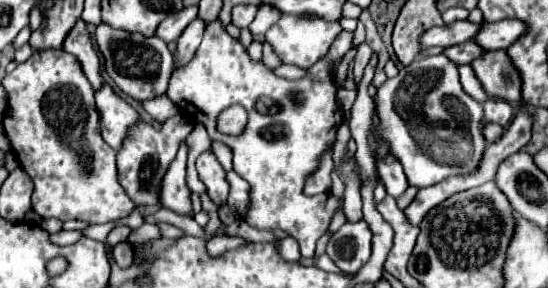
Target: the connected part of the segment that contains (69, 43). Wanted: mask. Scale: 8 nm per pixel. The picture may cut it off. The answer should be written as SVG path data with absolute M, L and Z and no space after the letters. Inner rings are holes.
M82 18L78 20L78 24L74 24L74 28L70 30L70 36L66 36L64 50L74 54L80 60L86 78L90 80L94 90L98 90L102 86L100 64L98 64L98 56L96 56L94 46L92 46L92 36L90 36L86 22Z

